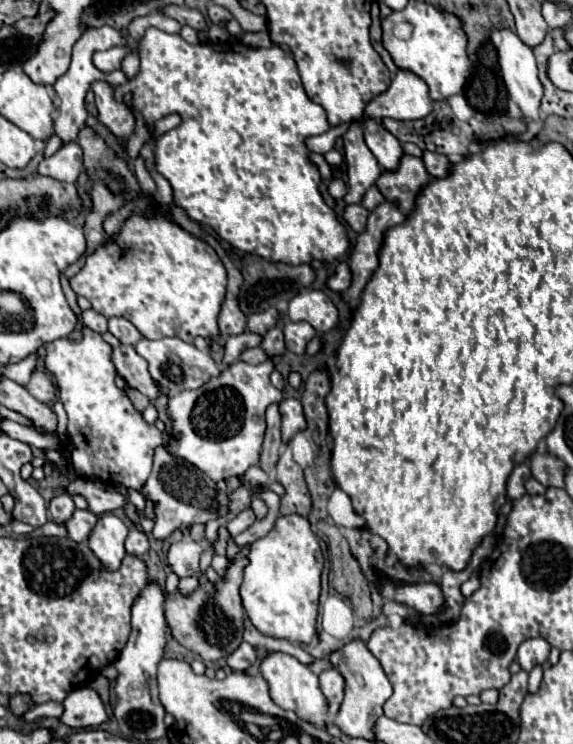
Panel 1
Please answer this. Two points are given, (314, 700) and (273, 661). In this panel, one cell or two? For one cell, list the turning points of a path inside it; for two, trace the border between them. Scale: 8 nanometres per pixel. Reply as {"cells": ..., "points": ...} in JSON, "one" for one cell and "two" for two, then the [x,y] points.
{"cells":"one","points":[[293,681]]}

